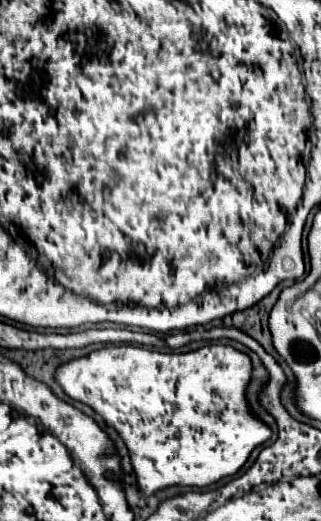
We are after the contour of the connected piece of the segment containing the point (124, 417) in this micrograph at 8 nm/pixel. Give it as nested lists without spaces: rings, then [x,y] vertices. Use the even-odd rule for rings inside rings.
[[[206,345],[190,353],[162,353],[144,347],[104,347],[88,357],[74,359],[62,365],[56,373],[62,389],[76,401],[90,405],[114,427],[126,441],[132,465],[142,493],[148,497],[168,485],[206,487],[222,477],[234,475],[248,459],[252,449],[270,439],[270,427],[250,415],[244,399],[250,381],[250,357],[228,345]],[[142,469],[148,469],[156,479],[142,481]]]

